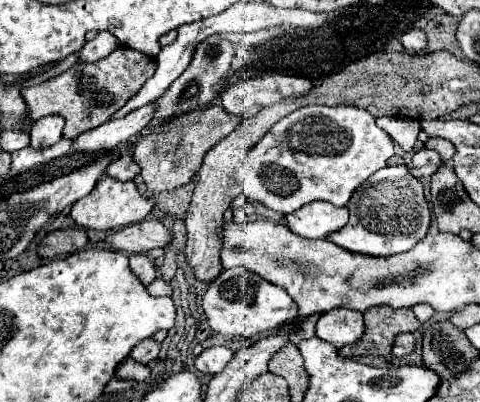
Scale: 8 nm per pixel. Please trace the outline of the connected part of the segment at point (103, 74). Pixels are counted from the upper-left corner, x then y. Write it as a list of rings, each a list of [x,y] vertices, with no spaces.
[[[117,47],[111,55],[95,63],[85,63],[85,81],[83,69],[77,63],[39,85],[27,85],[21,89],[21,97],[27,105],[27,121],[35,123],[47,115],[61,115],[65,119],[63,135],[67,139],[75,139],[75,135],[109,121],[131,97],[137,95],[143,83],[153,77],[155,69],[157,63],[153,57],[143,55],[131,47]]]

